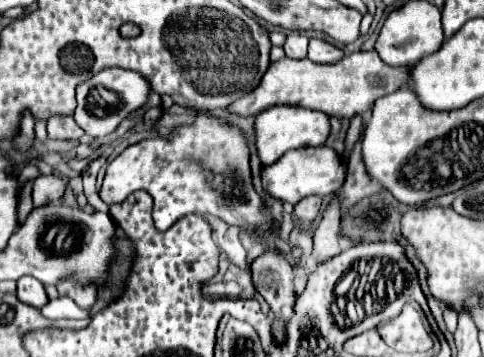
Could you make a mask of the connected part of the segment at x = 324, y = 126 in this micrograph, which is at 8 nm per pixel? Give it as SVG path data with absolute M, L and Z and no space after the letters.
M272 106L266 112L256 116L254 144L256 144L256 152L258 152L258 158L262 160L262 164L272 164L288 150L324 144L328 132L330 132L328 116L322 112L306 110L300 106Z

